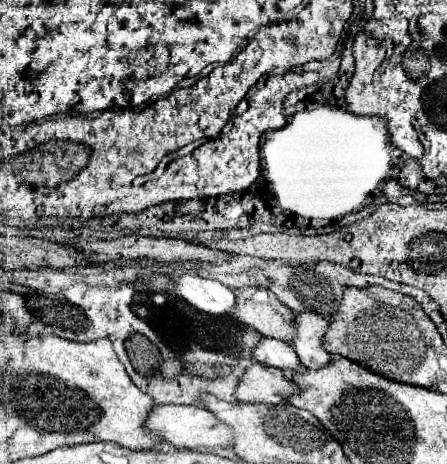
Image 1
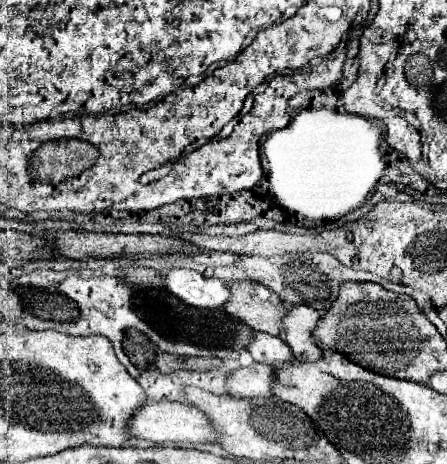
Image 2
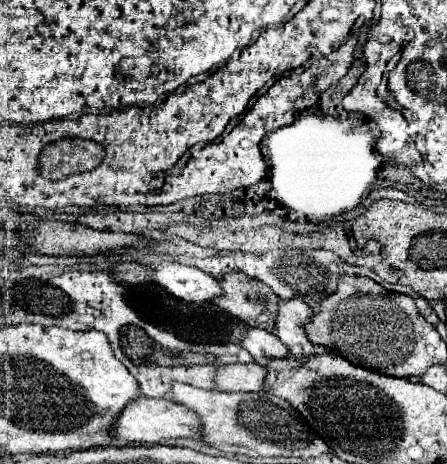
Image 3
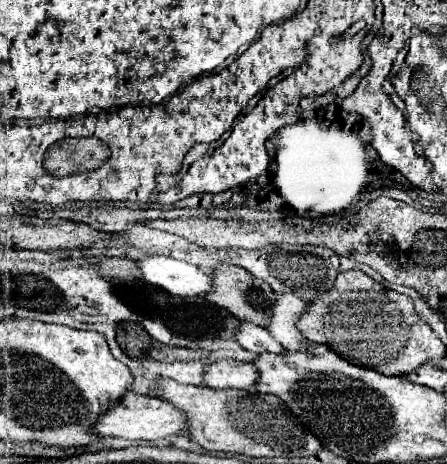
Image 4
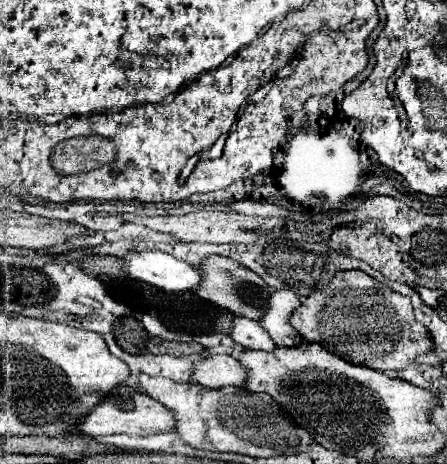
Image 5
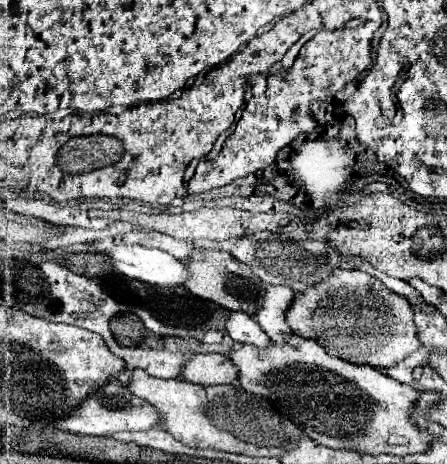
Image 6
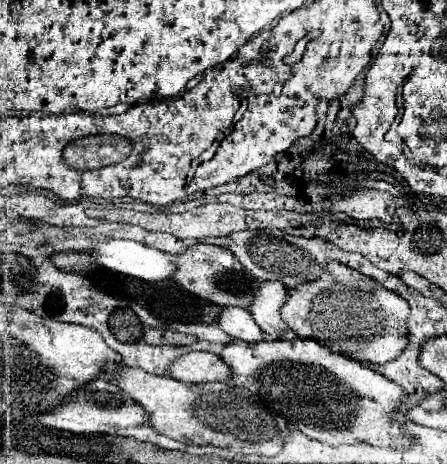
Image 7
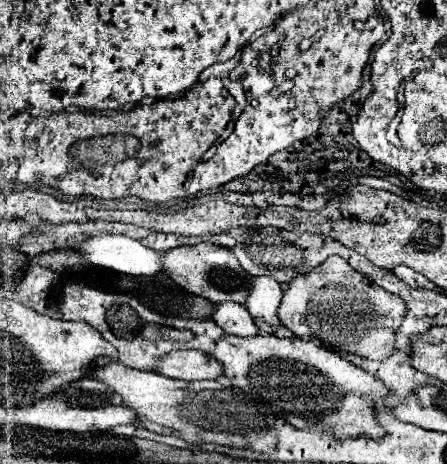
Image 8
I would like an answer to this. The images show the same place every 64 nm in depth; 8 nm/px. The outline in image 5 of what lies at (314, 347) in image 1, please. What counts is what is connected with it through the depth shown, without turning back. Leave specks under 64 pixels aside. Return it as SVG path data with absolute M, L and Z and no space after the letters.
M290 288L276 290L268 300L268 308L260 318L260 326L264 326L264 330L278 346L288 348L288 346L302 344L300 334L290 324L290 316L294 308L298 308L298 304L300 298Z

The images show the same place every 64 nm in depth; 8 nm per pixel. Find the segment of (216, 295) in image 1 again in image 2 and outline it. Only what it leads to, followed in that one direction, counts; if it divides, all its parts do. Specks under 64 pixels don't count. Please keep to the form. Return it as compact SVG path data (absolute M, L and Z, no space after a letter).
M164 268L160 274L166 282L166 288L174 296L196 308L216 310L222 308L222 304L230 298L228 286L224 282L220 282L218 278L206 278L196 270Z

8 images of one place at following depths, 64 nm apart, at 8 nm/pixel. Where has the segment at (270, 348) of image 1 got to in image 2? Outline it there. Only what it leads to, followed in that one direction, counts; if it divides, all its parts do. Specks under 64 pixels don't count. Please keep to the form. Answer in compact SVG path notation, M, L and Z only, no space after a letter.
M254 332L252 342L248 344L248 352L254 356L256 362L268 364L272 368L278 368L280 364L294 358L292 350L288 348L288 344L284 344L284 340L266 332Z

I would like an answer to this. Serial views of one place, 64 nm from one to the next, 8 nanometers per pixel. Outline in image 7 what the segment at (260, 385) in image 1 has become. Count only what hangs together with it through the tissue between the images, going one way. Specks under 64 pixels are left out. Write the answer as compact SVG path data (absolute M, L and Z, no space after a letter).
M186 352L170 364L168 374L174 380L182 380L182 382L190 382L190 384L226 382L230 378L230 368L216 354Z

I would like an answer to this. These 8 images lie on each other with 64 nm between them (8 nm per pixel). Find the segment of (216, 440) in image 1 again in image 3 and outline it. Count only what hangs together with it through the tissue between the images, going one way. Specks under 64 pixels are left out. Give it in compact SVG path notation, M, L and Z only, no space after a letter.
M136 396L124 406L120 416L114 420L110 434L114 438L122 438L128 442L140 442L140 444L160 444L160 440L170 440L170 438L200 438L200 418L196 412L172 400Z

